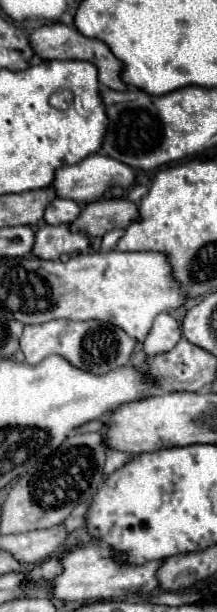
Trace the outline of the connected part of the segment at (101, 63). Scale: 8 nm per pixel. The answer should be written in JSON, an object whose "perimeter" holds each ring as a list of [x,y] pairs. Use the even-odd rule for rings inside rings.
{"perimeter":[[[53,23],[53,25],[43,25],[37,31],[33,31],[29,35],[31,39],[31,47],[33,51],[43,57],[43,59],[85,59],[91,61],[97,69],[99,69],[99,83],[115,89],[115,91],[125,91],[127,85],[121,79],[121,71],[123,71],[123,63],[111,53],[111,49],[99,41],[99,39],[89,39],[85,35],[81,35],[75,27],[67,27],[63,23]]]}

